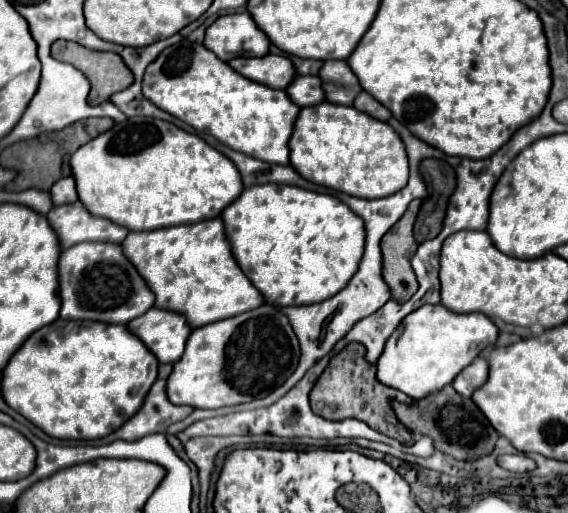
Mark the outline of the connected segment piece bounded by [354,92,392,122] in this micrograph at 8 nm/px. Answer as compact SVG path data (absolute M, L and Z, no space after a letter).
M368 92L358 94L358 98L354 100L354 106L358 106L358 110L370 114L372 118L378 118L378 120L384 120L384 122L392 118L392 112L386 106L382 106L378 100L374 100Z

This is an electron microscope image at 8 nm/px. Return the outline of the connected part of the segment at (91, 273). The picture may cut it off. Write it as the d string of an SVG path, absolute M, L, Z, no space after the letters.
M80 242L64 250L58 262L60 274L60 316L66 320L98 320L108 324L128 324L154 306L154 292L126 258L120 244Z

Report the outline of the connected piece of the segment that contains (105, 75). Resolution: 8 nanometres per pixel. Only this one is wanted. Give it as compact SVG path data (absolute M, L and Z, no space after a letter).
M56 40L52 44L52 56L84 72L92 84L88 96L90 104L102 104L110 100L112 94L128 88L134 82L132 70L114 52L98 52L70 40Z

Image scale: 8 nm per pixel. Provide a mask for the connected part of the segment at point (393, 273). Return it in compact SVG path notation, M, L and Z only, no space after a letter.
M422 200L410 202L404 216L390 228L390 232L382 238L382 254L384 254L384 280L390 286L392 300L408 302L412 294L418 290L416 274L410 266L410 258L414 256L418 242L414 240L414 222L418 216Z

